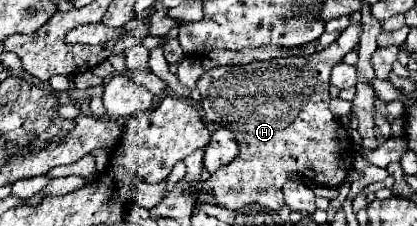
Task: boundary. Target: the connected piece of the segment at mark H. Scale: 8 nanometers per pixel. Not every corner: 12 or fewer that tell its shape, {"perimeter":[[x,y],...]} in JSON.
{"perimeter":[[354,22],[310,56],[220,66],[196,86],[240,150],[218,206],[280,210],[300,174],[336,188],[354,146],[328,110]]}

